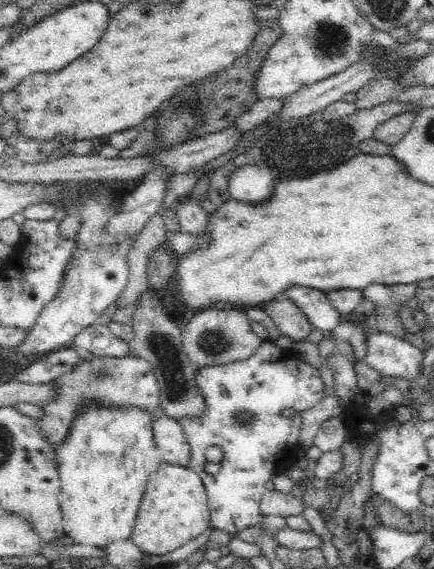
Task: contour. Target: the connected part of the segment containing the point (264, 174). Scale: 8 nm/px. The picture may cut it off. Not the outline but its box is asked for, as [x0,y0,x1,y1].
[228,164,276,202]

